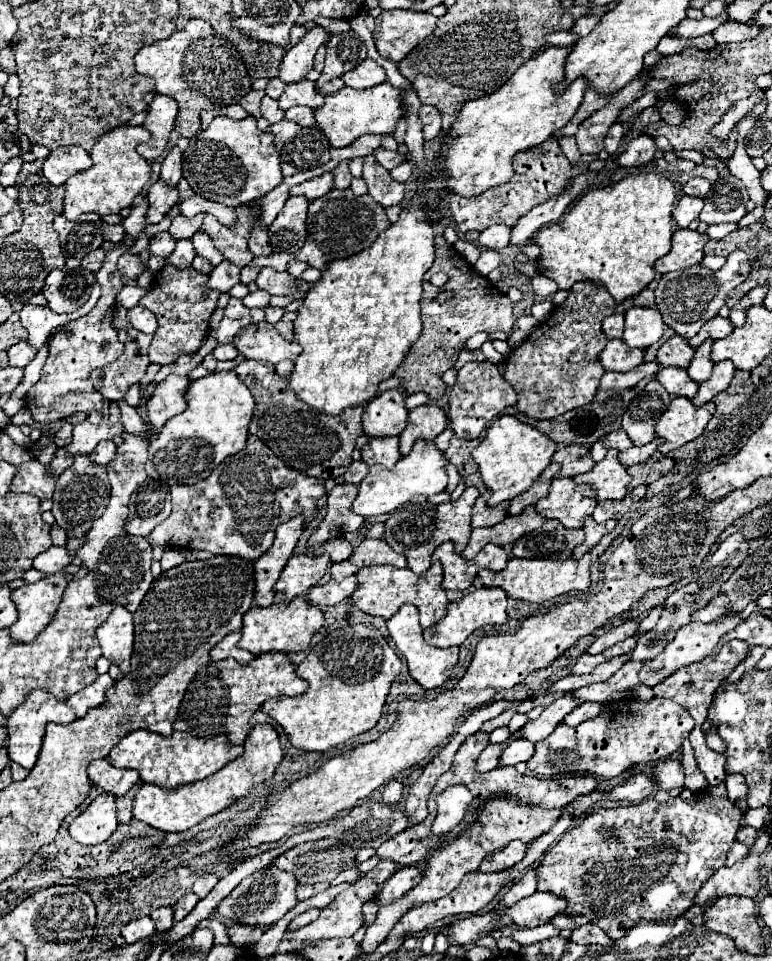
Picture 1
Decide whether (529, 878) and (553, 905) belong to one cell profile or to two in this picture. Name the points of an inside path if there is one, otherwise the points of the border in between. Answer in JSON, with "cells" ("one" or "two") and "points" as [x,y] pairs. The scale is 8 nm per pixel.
{"cells":"two","points":[[501,902],[504,905],[511,907],[512,905],[519,903],[522,899],[530,897],[530,895],[533,895],[538,889]]}

